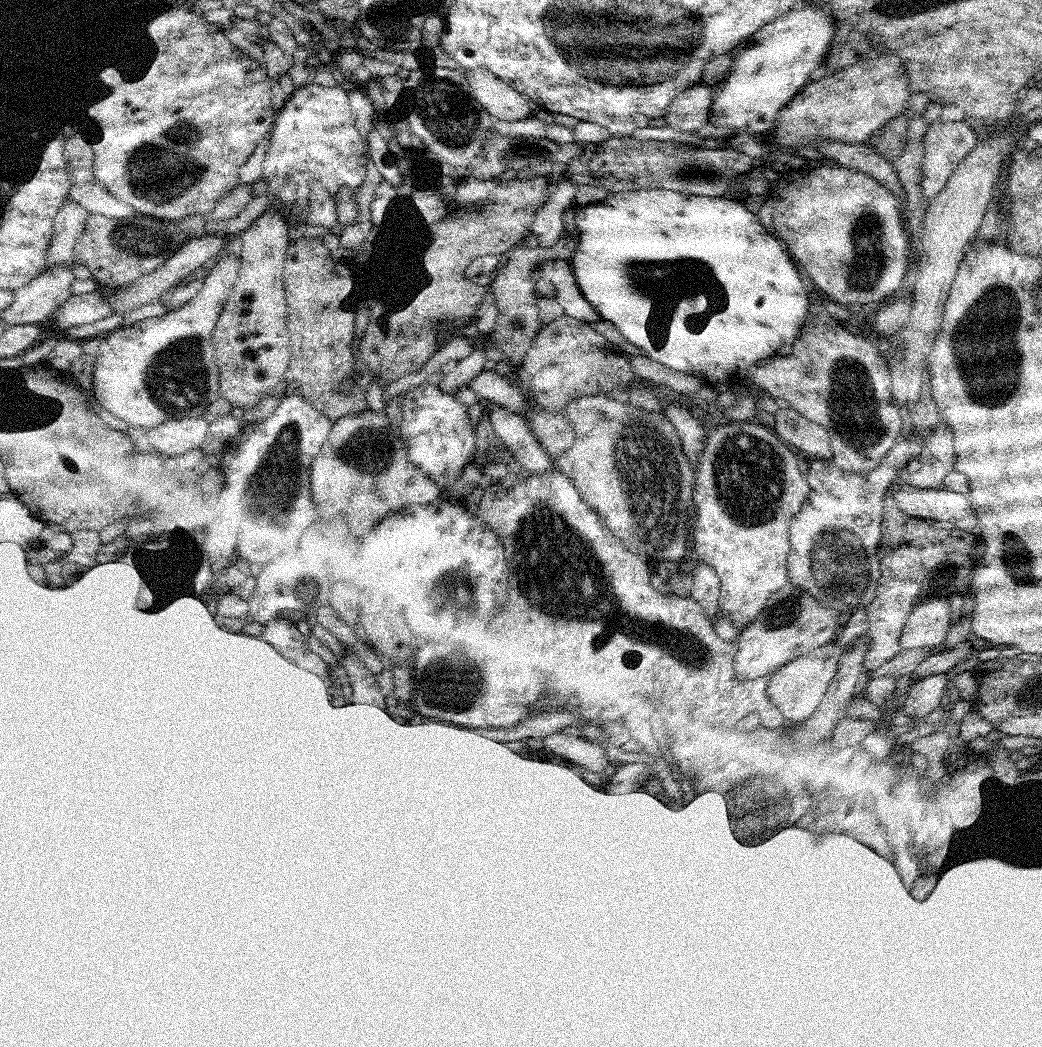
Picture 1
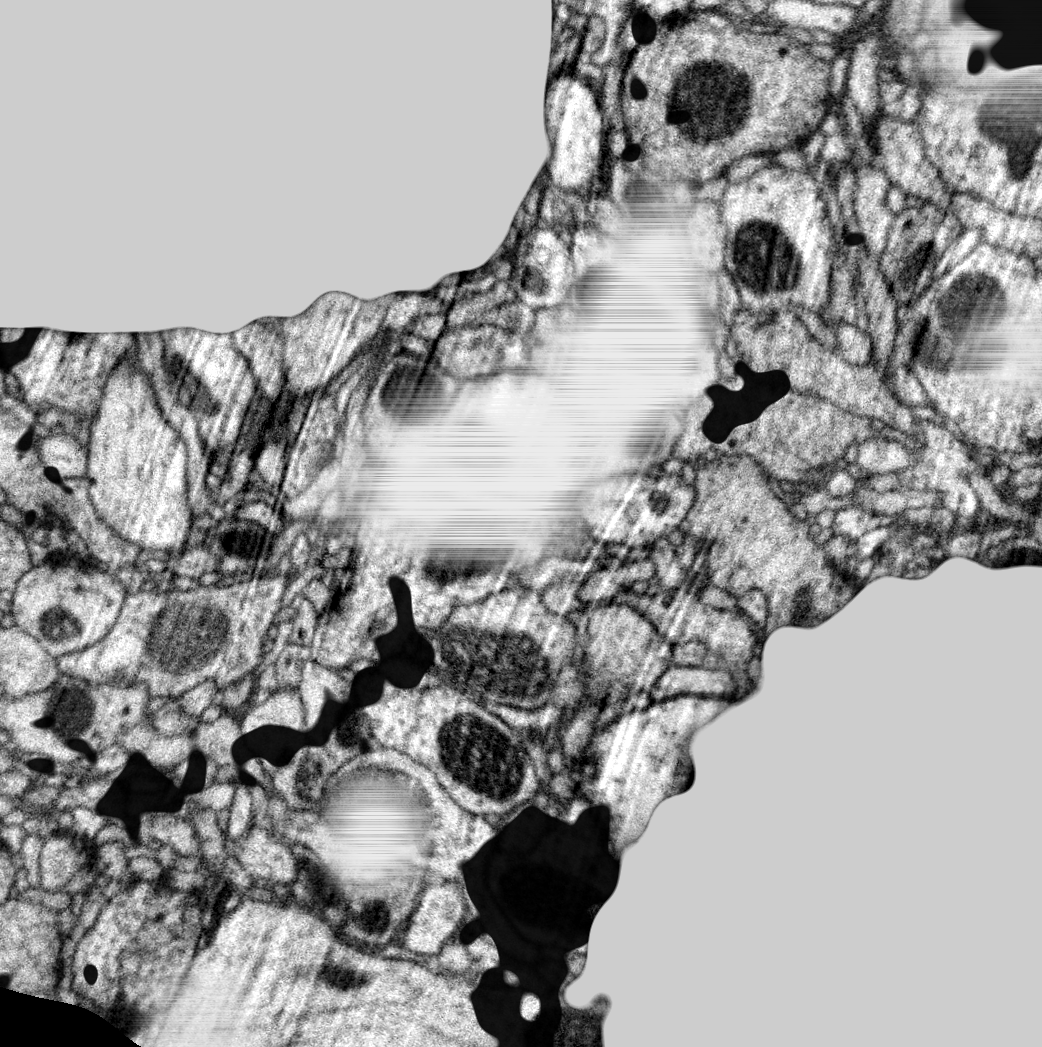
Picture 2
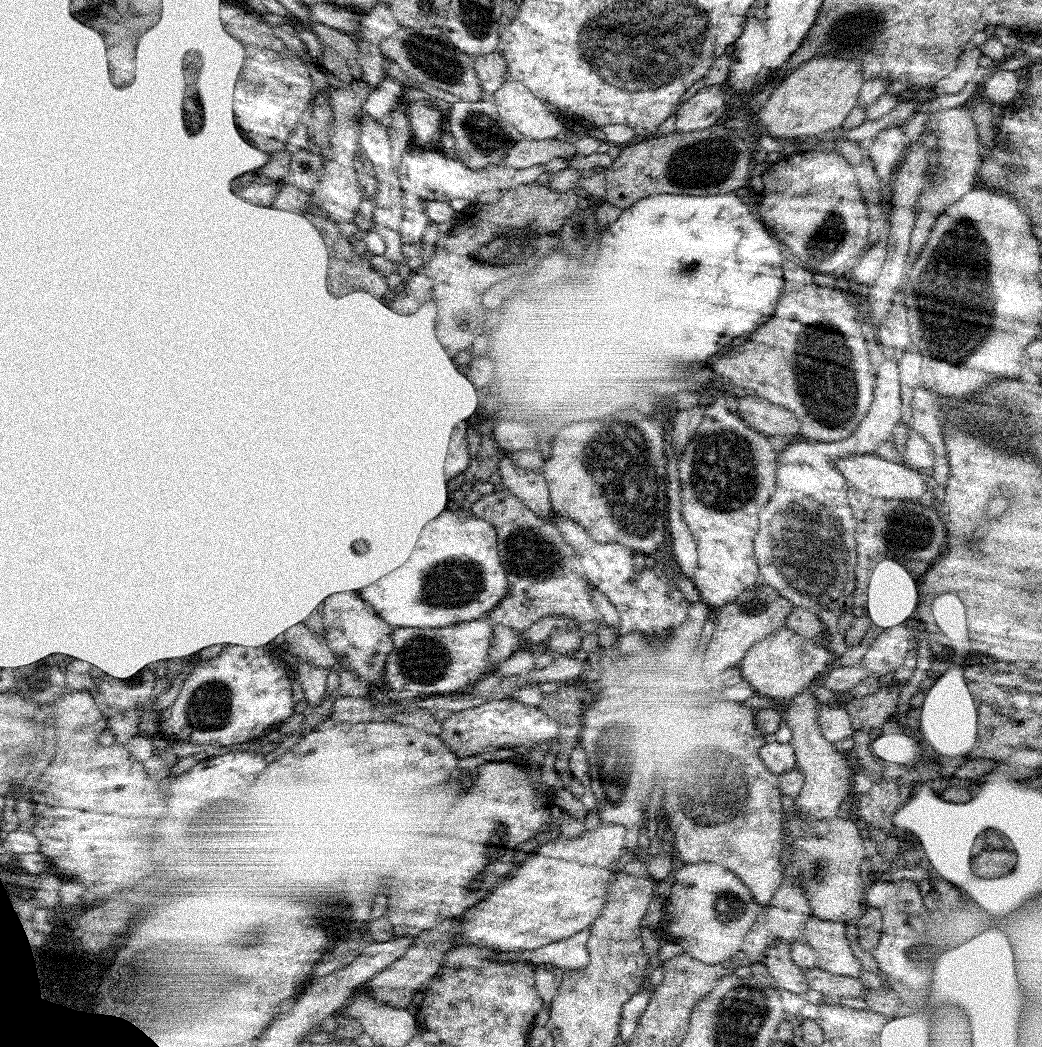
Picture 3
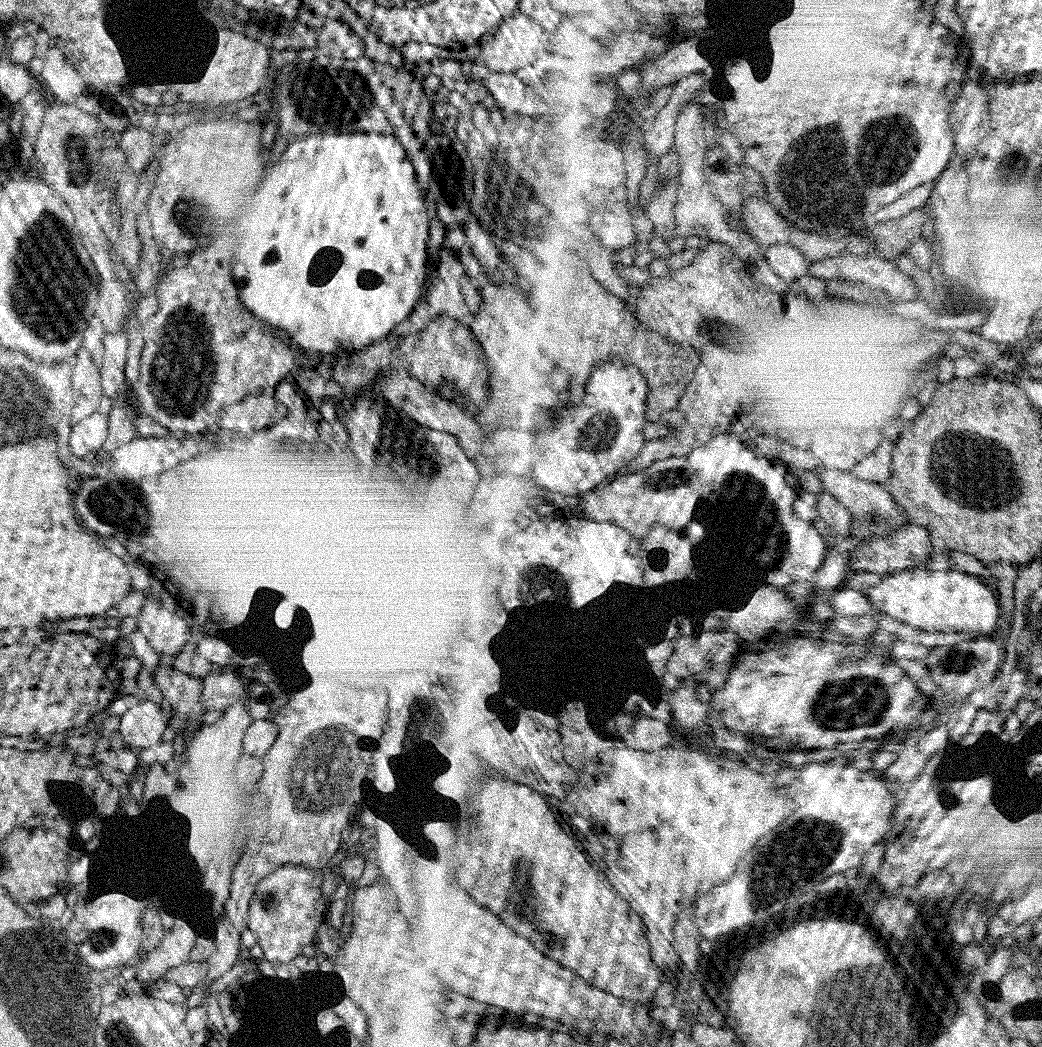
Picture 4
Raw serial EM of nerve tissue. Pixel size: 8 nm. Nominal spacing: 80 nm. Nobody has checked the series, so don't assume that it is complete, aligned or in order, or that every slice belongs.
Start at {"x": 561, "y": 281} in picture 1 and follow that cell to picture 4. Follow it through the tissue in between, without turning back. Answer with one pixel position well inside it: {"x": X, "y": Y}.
{"x": 440, "y": 292}

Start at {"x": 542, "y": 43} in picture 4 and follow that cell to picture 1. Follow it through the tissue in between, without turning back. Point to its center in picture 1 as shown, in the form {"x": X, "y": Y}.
{"x": 500, "y": 100}

